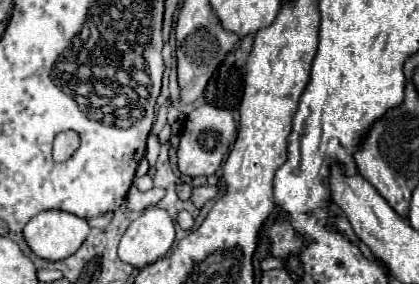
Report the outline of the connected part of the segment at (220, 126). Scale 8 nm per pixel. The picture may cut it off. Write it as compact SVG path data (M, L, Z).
M211 104L195 108L185 122L181 142L177 148L177 166L181 174L187 176L213 176L217 168L223 164L225 156L229 154L233 142L235 142L237 126L233 120L233 114L223 108L215 108Z

